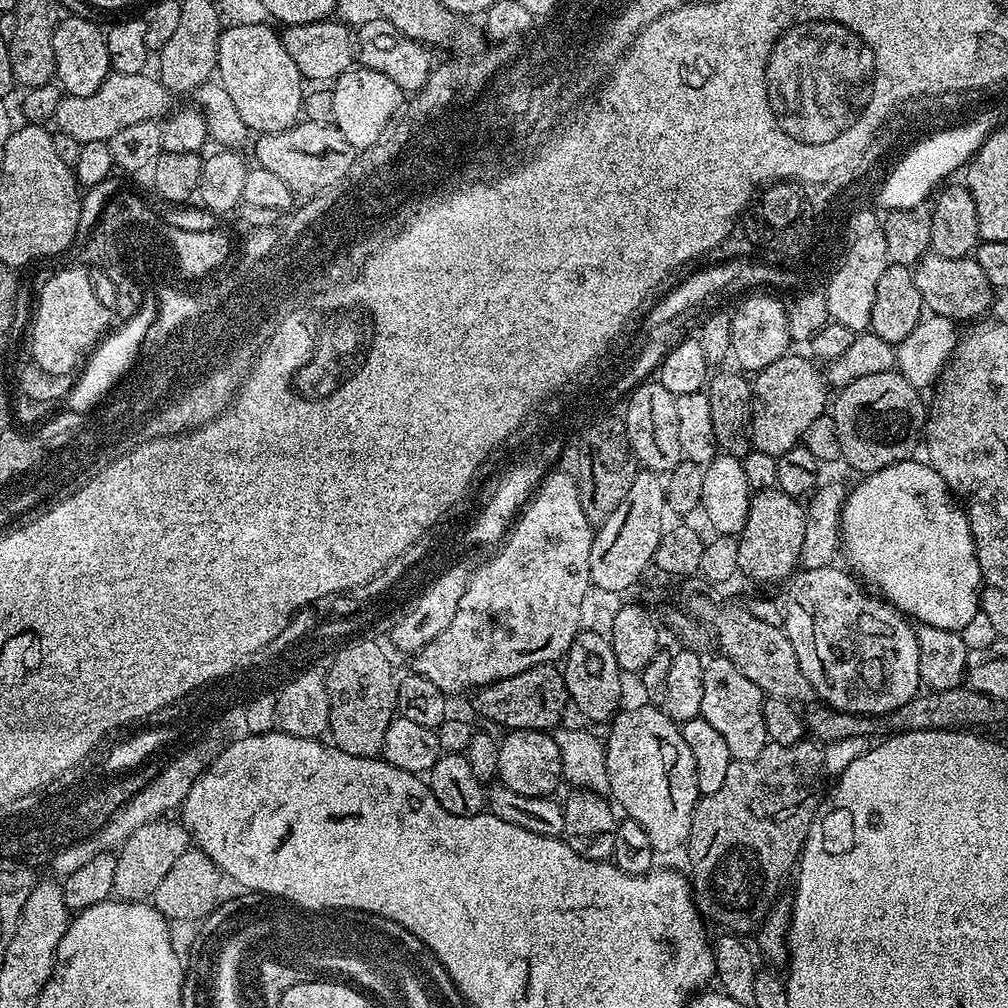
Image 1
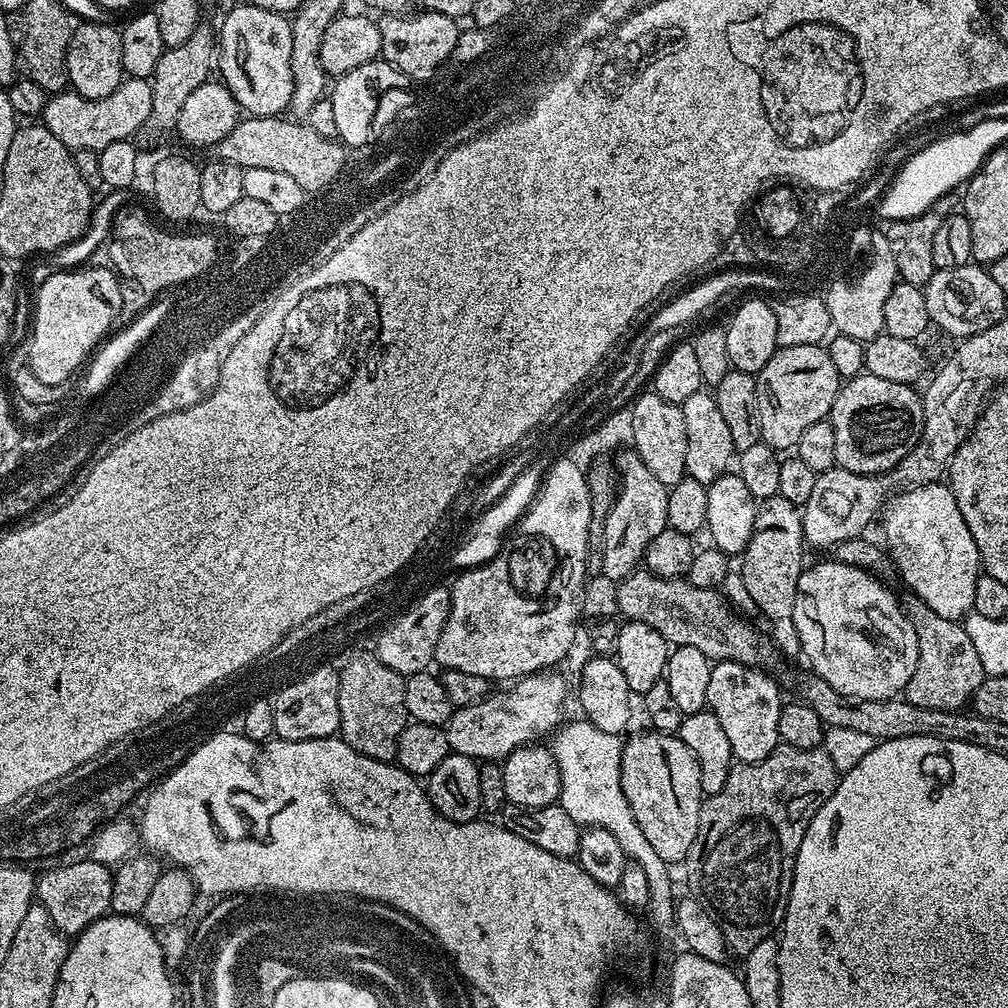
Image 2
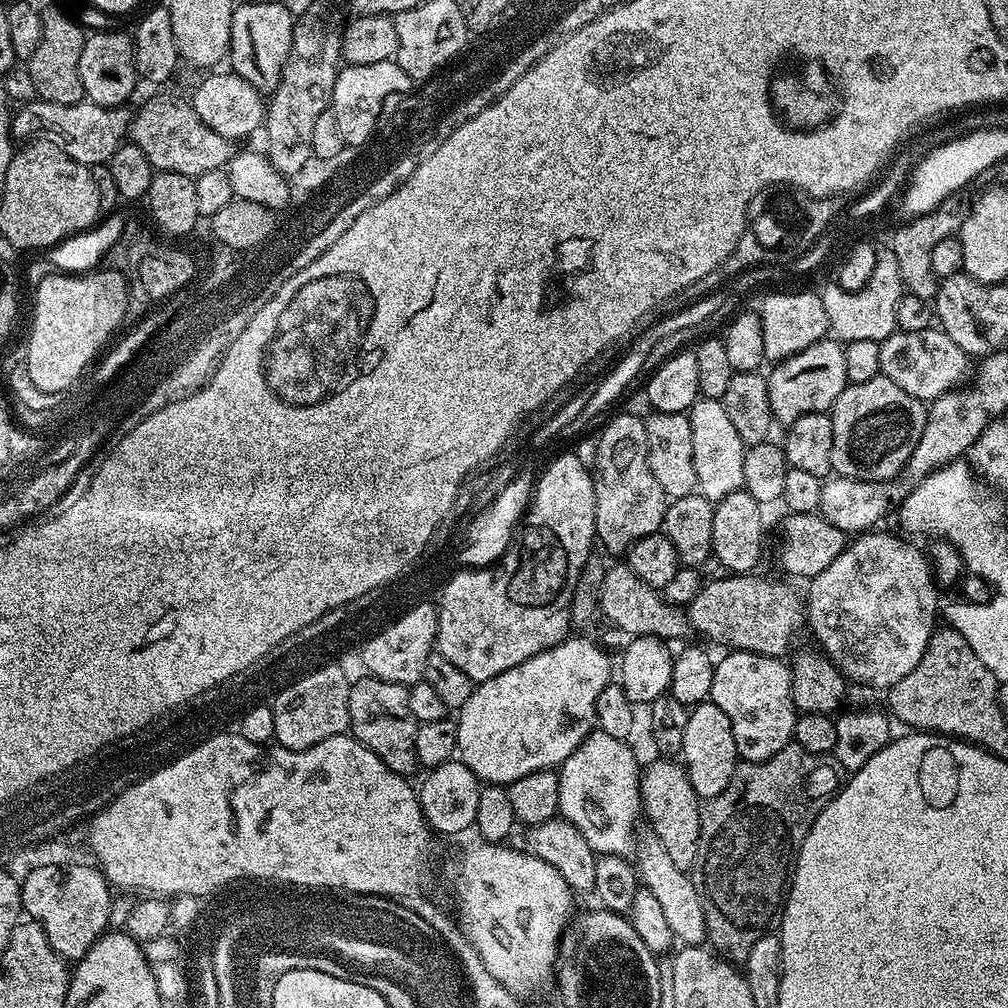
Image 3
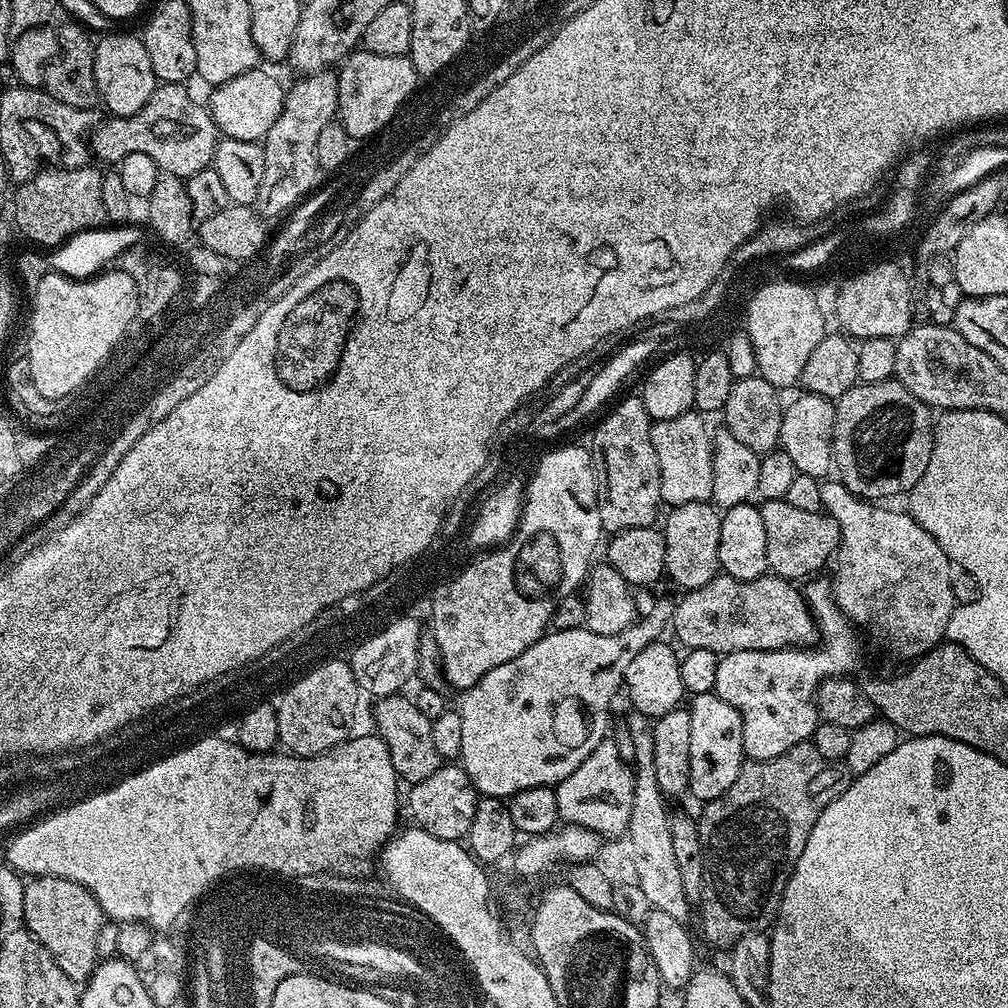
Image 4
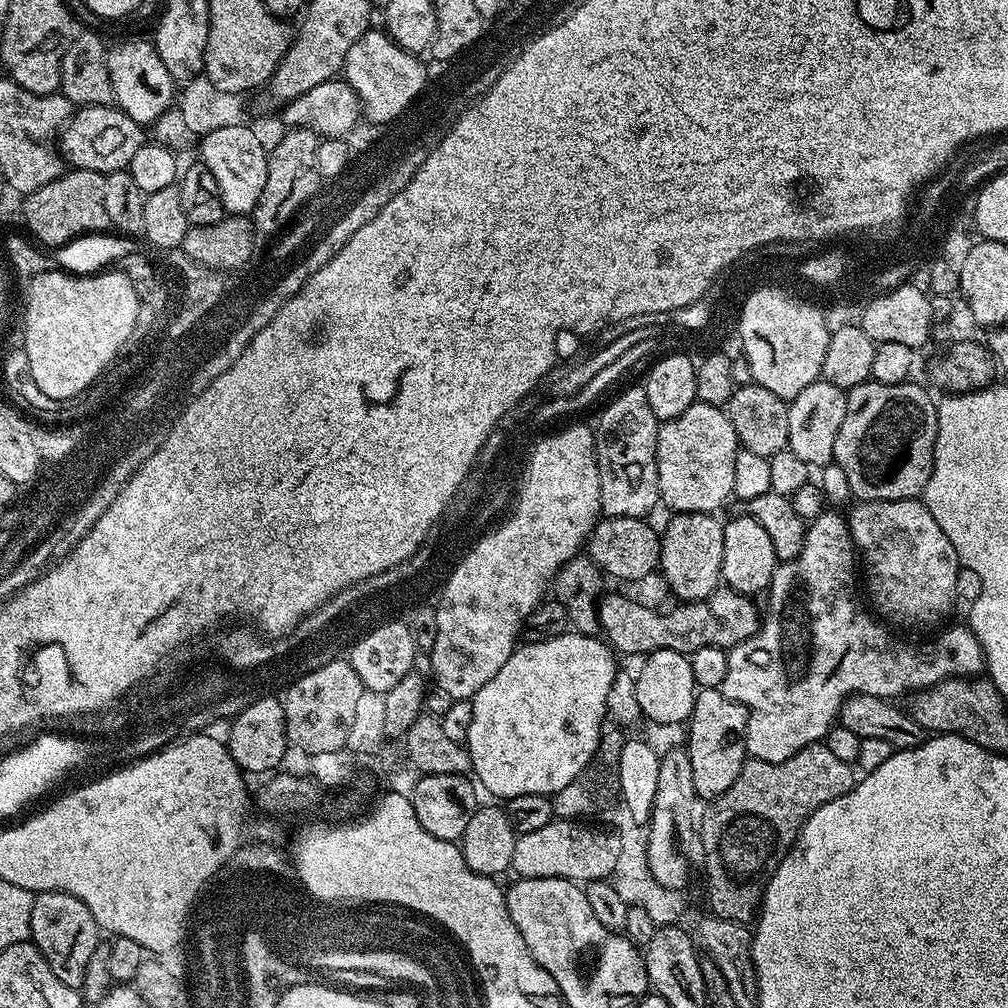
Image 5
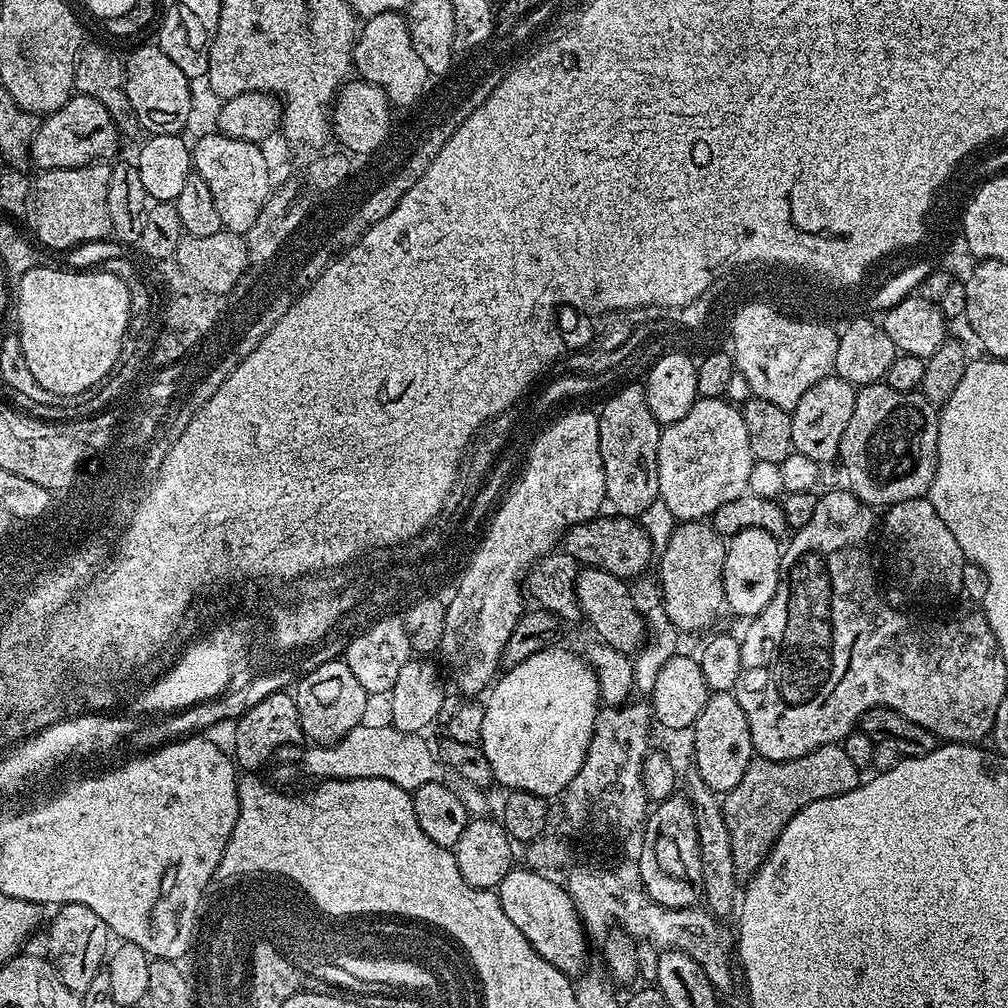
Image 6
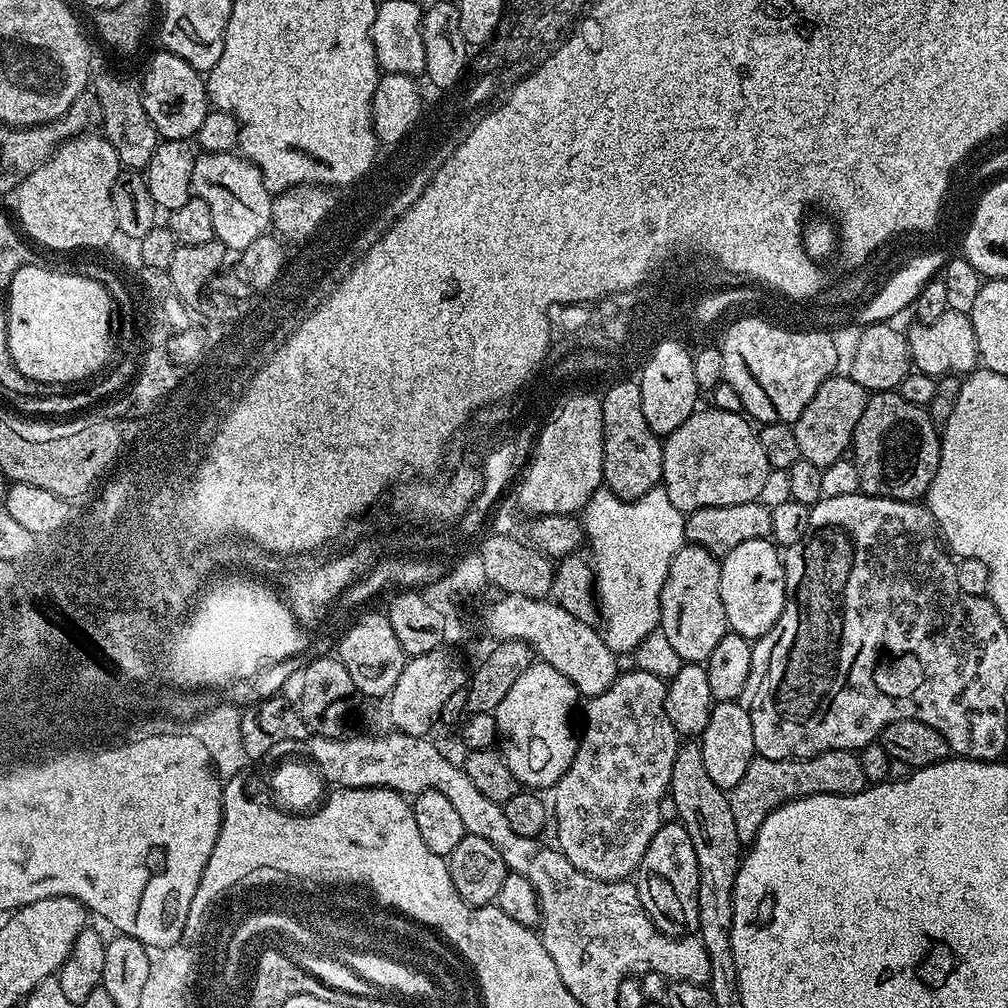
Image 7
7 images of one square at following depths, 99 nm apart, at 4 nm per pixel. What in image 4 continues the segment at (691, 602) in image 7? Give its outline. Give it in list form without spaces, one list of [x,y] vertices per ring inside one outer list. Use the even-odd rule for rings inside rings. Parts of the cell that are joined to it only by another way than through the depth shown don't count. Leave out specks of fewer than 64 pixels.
[[[690,502],[671,509],[668,521],[662,524],[666,538],[666,576],[681,590],[706,586],[721,571],[718,558],[721,513],[711,503]]]

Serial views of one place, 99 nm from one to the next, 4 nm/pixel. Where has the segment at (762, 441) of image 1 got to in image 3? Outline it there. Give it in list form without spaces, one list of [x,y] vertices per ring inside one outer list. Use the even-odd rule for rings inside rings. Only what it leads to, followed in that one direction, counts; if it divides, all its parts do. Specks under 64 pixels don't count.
[[[825,338],[814,342],[810,346],[806,346],[806,350],[802,350],[798,354],[786,357],[785,360],[779,361],[775,365],[773,372],[767,373],[768,389],[770,390],[770,410],[773,417],[777,421],[782,422],[781,425],[787,426],[793,420],[802,418],[811,412],[828,412],[832,405],[842,394],[842,390],[848,387],[848,379],[846,378],[846,354],[844,353],[844,344],[835,338]]]

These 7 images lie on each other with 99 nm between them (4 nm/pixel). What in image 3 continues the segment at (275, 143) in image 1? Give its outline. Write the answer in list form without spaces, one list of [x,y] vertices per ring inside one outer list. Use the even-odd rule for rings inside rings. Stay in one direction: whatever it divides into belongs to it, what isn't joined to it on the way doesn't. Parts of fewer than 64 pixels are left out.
[[[152,96],[140,109],[135,109],[130,140],[146,154],[156,172],[177,172],[193,178],[206,174],[206,170],[227,168],[234,155],[233,141],[214,134],[187,99],[171,100],[168,96]]]

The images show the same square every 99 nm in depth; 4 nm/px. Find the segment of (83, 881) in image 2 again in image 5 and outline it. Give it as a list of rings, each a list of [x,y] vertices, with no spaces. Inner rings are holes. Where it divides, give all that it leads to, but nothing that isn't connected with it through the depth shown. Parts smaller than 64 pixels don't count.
[[[42,892],[35,897],[30,916],[31,943],[46,958],[46,962],[66,982],[66,986],[80,990],[84,987],[86,965],[96,947],[102,943],[102,929],[94,914],[77,896],[69,892]]]

